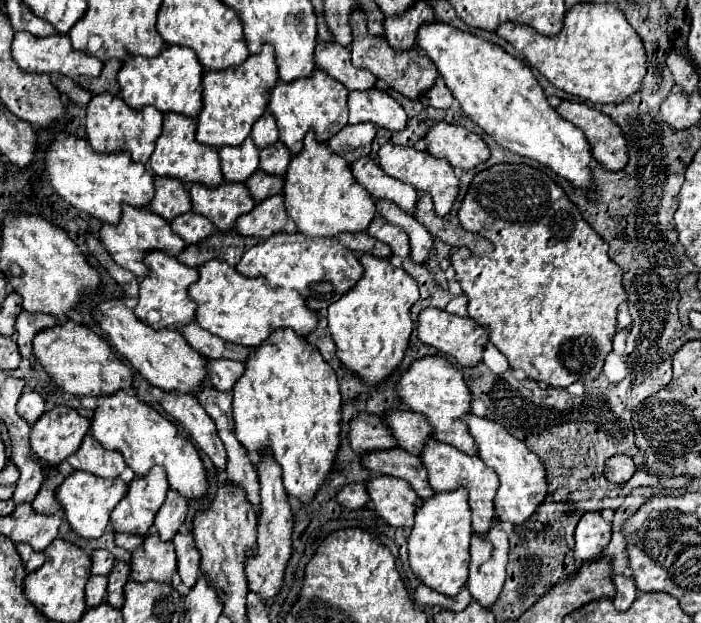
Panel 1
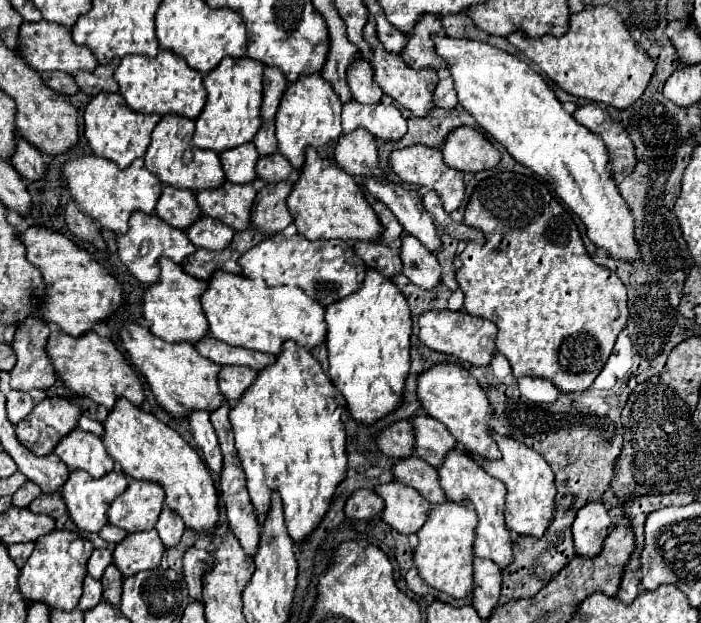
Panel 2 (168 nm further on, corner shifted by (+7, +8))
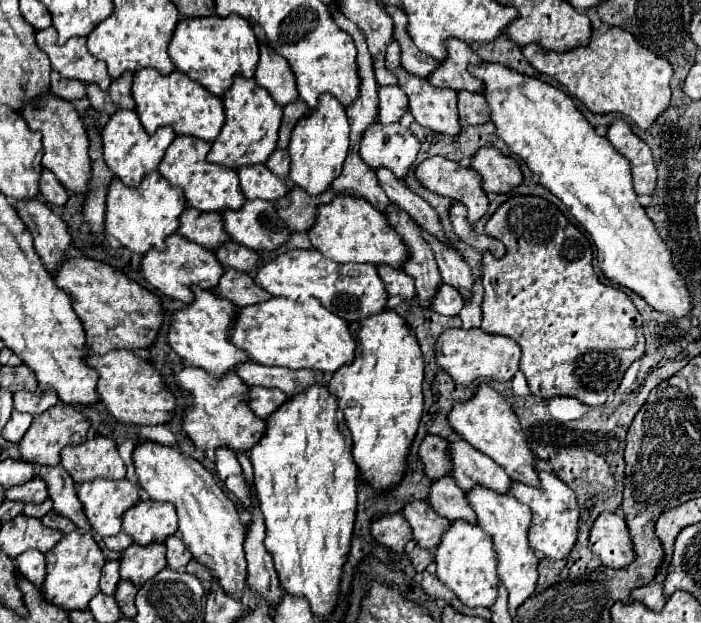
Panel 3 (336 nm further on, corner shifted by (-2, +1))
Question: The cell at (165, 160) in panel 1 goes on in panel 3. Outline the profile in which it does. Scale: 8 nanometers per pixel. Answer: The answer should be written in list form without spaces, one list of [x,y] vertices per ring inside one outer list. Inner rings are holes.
[[[176,135],[176,139],[166,149],[164,159],[158,165],[158,173],[174,187],[184,191],[186,203],[198,211],[224,211],[238,209],[244,203],[244,195],[238,187],[238,173],[230,171],[222,165],[214,165],[206,161],[206,153],[210,151],[210,143],[202,143],[202,139],[190,139],[186,135]]]

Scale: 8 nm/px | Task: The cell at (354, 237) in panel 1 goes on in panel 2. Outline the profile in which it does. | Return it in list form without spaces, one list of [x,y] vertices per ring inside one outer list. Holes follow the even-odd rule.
[[[357,242],[353,244],[353,248],[367,264],[367,268],[381,272],[385,278],[393,278],[403,270],[399,248],[389,248],[381,242]]]

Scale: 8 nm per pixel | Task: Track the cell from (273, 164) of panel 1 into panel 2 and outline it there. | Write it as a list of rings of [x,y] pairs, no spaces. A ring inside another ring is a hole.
[[[273,120],[263,122],[263,126],[259,128],[253,144],[255,144],[255,148],[261,156],[265,156],[269,152],[277,152],[277,138],[275,138],[275,122]]]

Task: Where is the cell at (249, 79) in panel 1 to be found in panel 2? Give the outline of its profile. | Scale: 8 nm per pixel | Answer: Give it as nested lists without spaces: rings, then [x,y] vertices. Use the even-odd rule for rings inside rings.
[[[225,58],[221,64],[203,76],[203,84],[207,88],[207,104],[201,112],[201,116],[195,120],[195,136],[193,146],[201,150],[213,150],[217,154],[237,148],[241,144],[247,144],[253,140],[257,130],[261,128],[261,102],[263,102],[263,64],[257,64],[253,58]]]

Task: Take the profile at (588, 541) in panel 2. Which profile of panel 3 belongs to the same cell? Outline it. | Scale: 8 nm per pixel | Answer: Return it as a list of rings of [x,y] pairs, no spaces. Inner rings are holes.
[[[600,513],[590,531],[590,551],[594,551],[602,565],[622,569],[634,559],[632,541],[626,523],[616,513]]]

